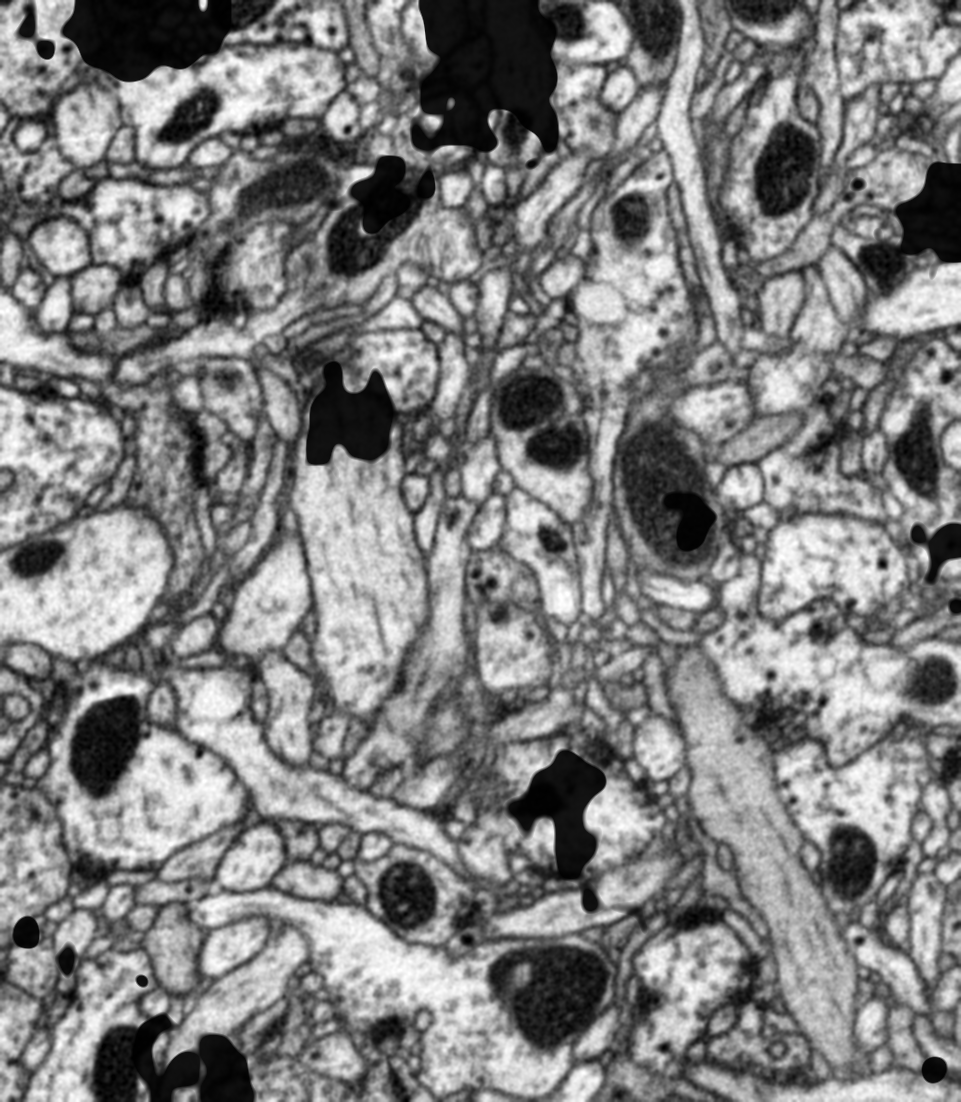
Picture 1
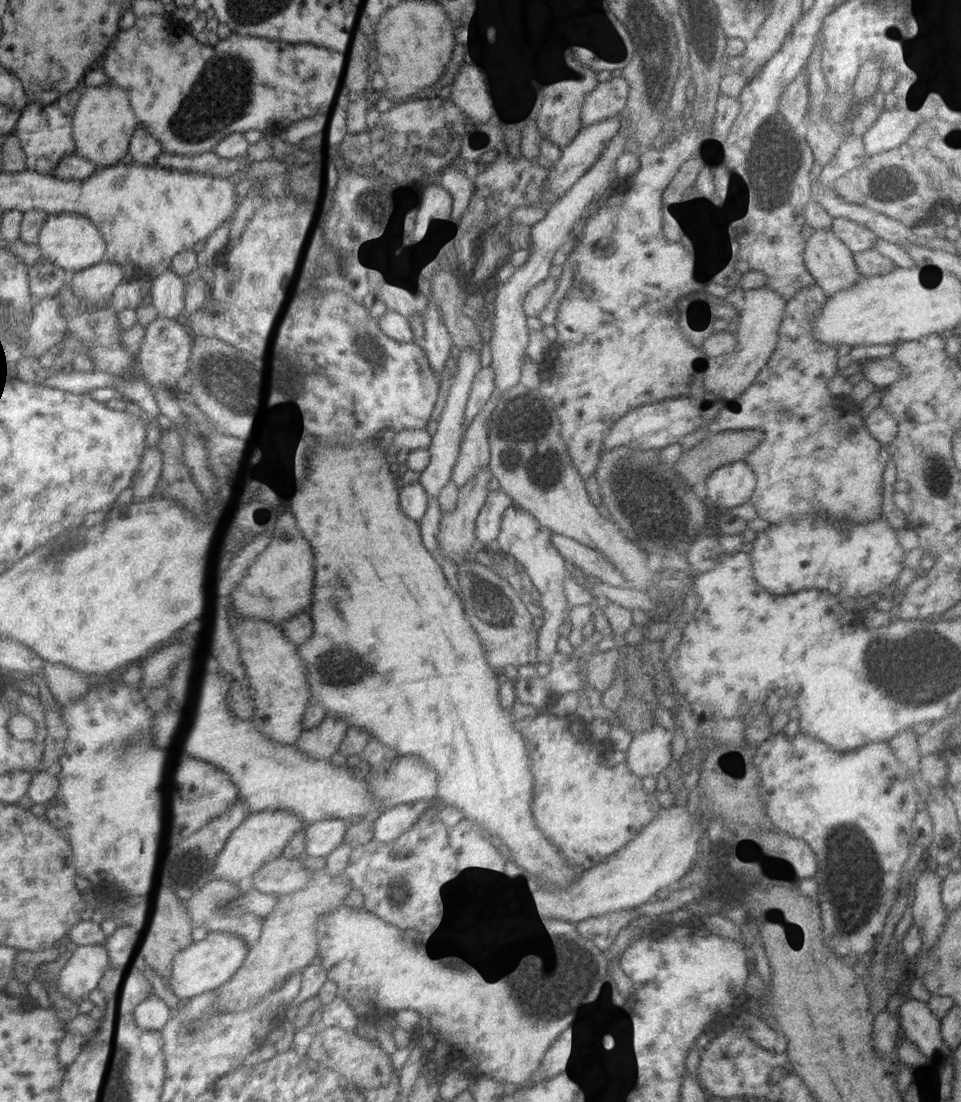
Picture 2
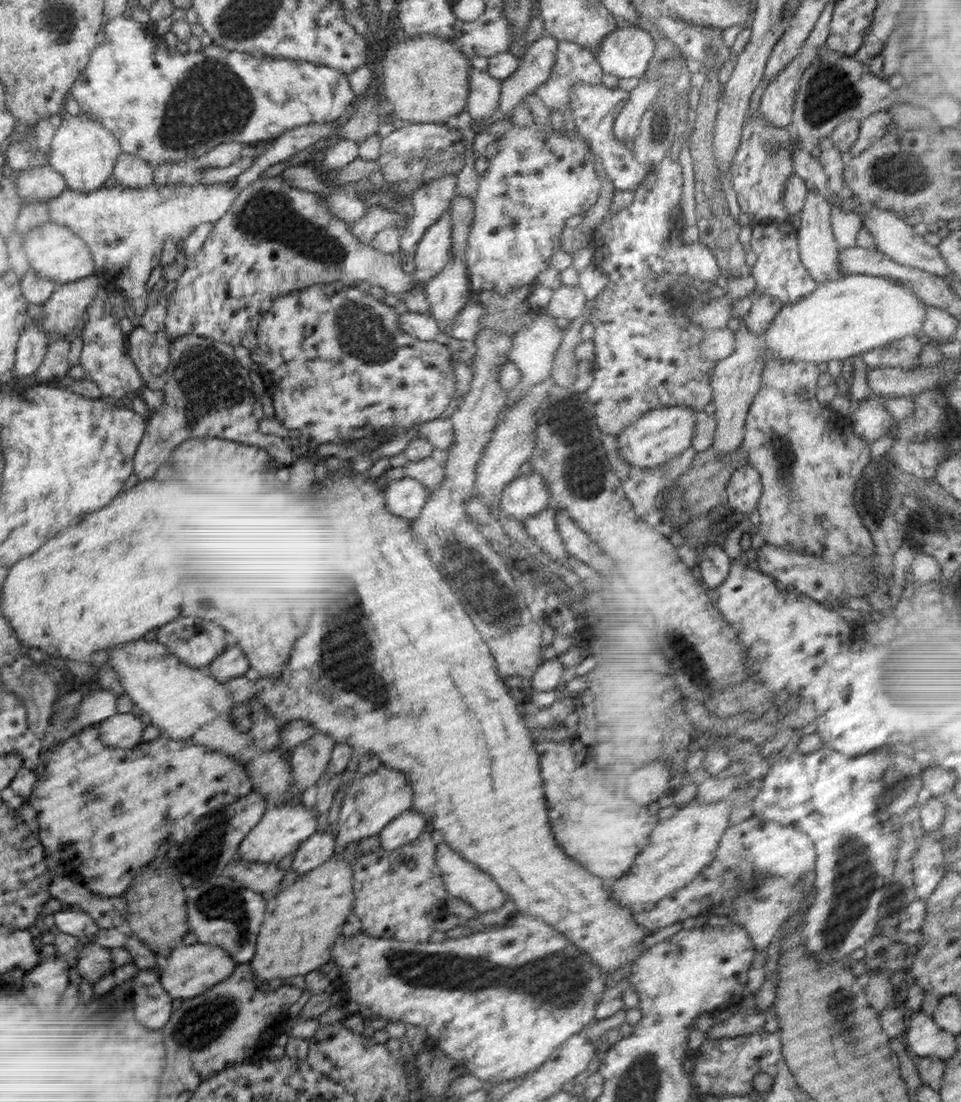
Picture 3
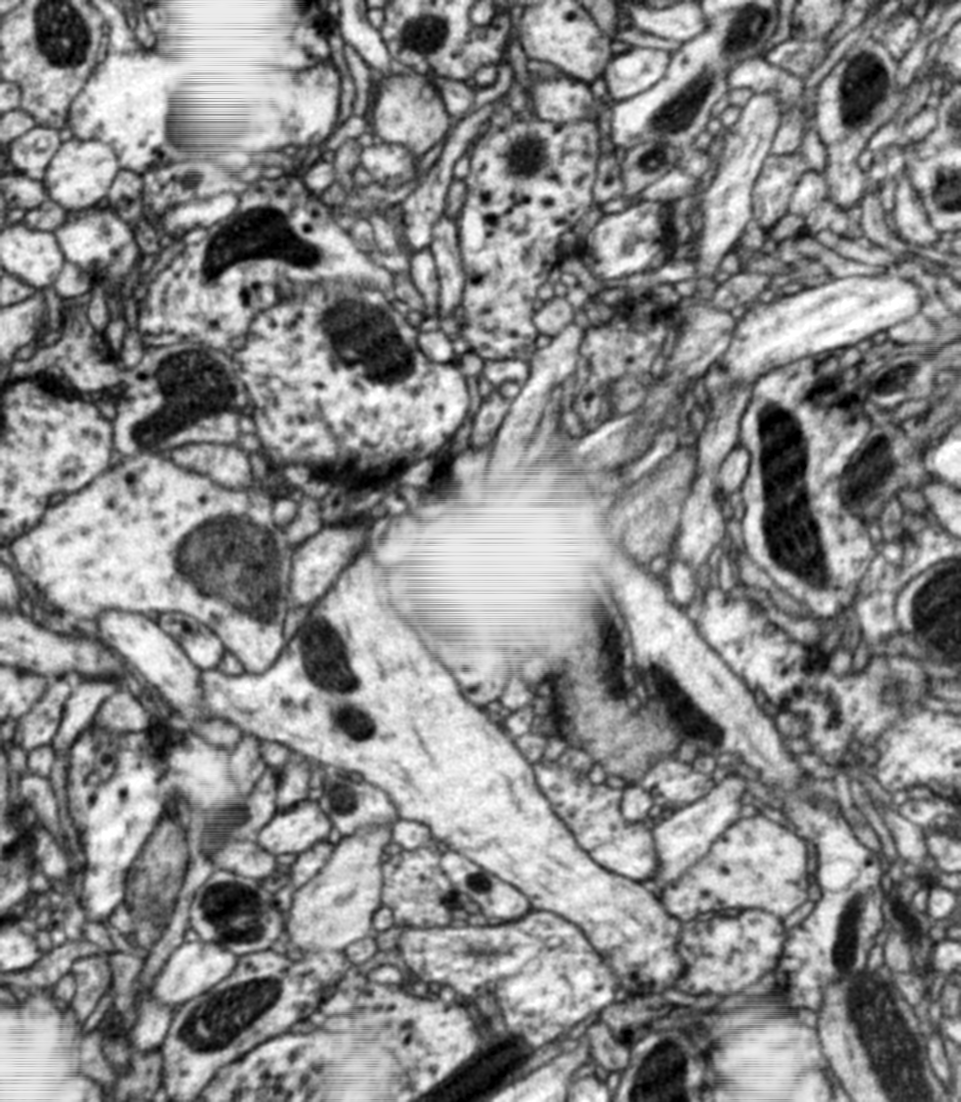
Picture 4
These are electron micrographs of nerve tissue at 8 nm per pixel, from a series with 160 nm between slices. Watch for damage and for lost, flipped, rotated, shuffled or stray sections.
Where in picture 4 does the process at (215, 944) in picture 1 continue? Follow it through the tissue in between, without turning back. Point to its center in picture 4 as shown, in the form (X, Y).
(197, 966)

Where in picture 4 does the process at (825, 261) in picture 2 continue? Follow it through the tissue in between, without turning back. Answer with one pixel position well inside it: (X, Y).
(857, 99)

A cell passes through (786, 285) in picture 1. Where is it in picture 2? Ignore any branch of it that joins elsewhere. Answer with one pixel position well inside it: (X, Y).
(728, 375)

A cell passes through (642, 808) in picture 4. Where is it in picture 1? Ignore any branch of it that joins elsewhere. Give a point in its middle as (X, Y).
(658, 747)

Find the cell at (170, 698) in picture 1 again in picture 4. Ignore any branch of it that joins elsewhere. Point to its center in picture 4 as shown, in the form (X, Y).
(125, 712)

